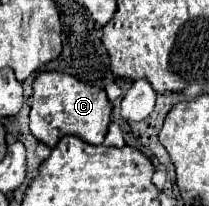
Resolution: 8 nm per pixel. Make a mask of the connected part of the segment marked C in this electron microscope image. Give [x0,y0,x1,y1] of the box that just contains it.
[30,72,112,148]

